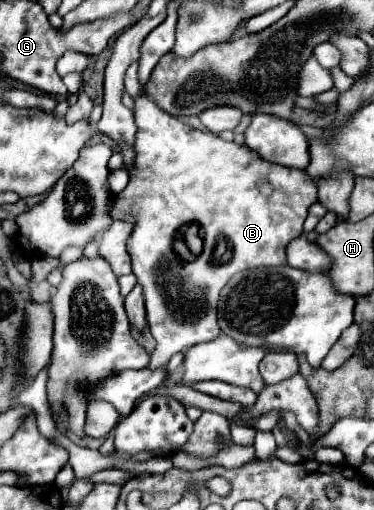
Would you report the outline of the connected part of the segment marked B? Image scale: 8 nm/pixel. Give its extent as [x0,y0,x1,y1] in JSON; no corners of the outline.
[111,89,317,370]

